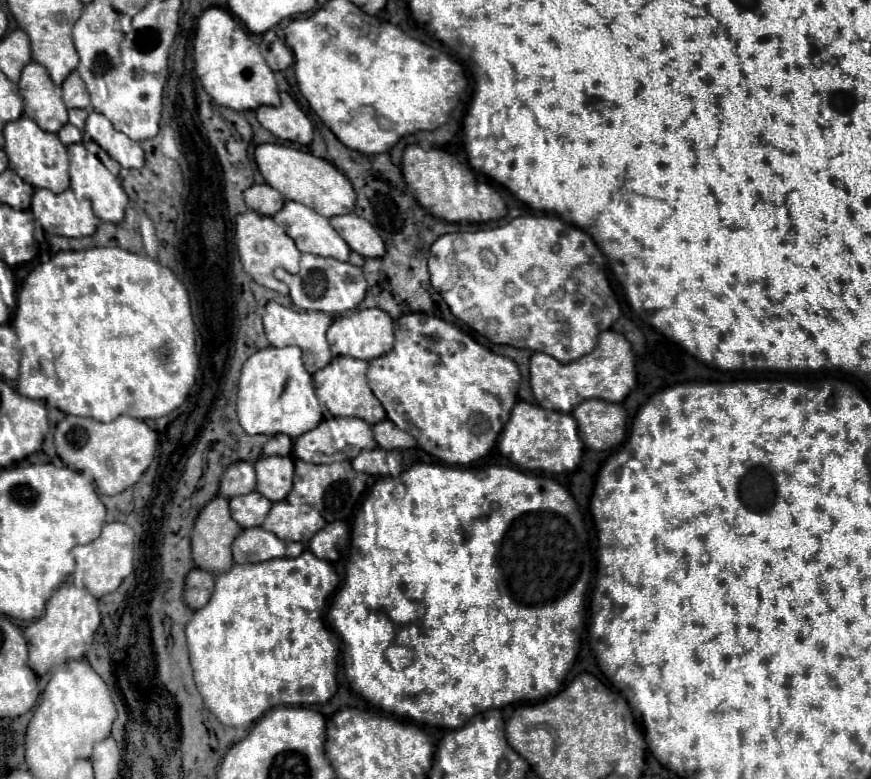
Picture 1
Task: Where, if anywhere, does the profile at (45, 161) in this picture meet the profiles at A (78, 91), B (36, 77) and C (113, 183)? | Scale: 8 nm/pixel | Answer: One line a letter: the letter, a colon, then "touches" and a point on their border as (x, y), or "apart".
A: apart
B: touches (37, 124)
C: touches (68, 166)

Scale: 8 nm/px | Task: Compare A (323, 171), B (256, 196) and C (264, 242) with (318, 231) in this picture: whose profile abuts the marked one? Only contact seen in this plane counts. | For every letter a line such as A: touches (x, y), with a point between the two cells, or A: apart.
A: touches (308, 206)
B: touches (280, 208)
C: touches (287, 234)

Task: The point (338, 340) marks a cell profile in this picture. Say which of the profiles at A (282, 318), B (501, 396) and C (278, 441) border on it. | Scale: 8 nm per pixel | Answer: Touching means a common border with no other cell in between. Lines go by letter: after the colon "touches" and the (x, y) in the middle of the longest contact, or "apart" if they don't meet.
A: touches (326, 336)
B: touches (392, 346)
C: apart

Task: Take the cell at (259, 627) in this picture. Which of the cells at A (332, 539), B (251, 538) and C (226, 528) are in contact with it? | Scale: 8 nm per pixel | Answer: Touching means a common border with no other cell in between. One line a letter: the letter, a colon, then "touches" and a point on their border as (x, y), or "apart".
A: touches (318, 556)
B: touches (271, 558)
C: touches (225, 571)

